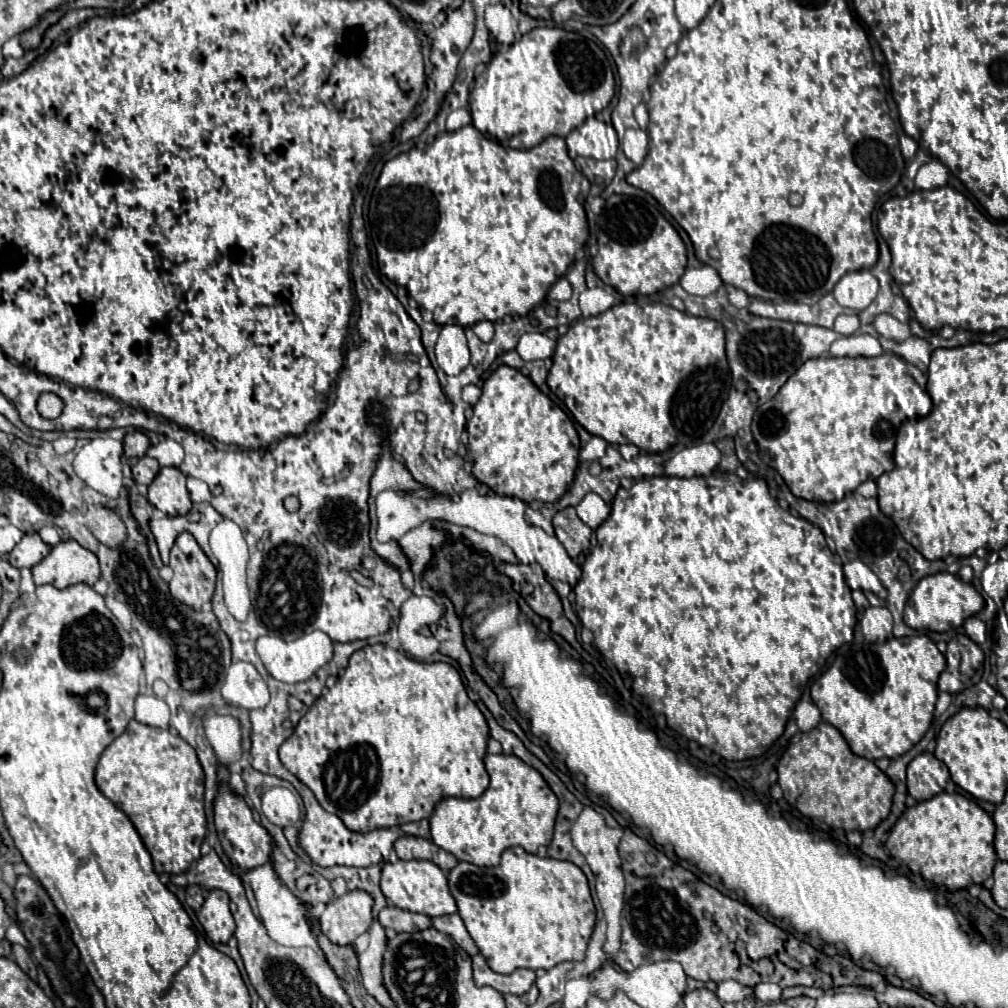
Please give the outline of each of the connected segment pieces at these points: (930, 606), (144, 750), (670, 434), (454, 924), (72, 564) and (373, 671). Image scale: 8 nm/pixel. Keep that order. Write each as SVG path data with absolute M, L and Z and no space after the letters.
M938 572L922 578L912 596L908 598L908 606L904 610L904 622L914 630L934 630L946 632L950 628L958 628L966 618L978 614L984 608L984 598L976 592L976 588L950 572Z
M130 720L126 732L118 736L100 756L96 766L96 784L100 792L110 798L122 812L130 818L136 832L140 834L144 846L148 848L154 872L162 874L182 874L186 872L198 858L200 846L206 836L206 816L204 816L204 772L196 758L194 748L180 738L178 734L162 728L152 728L140 724L138 720Z
M662 302L656 304L646 304L646 306L638 306L638 304L616 304L610 310L606 310L604 314L598 316L590 316L590 318L580 318L574 322L574 326L568 328L568 332L564 336L558 338L558 346L552 358L552 368L548 374L548 386L550 390L564 402L564 406L572 412L572 416L578 420L578 424L582 424L590 434L604 438L608 444L636 444L640 450L644 452L666 452L668 448L676 446L676 444L696 444L714 424L722 402L728 396L730 384L732 384L732 376L730 376L730 368L726 362L726 352L724 352L724 330L722 324L712 320L712 318L698 318L692 316L688 312L680 312L672 306L666 306Z
M446 914L446 916L438 916L432 918L432 926L444 934L448 934L462 950L466 950L470 956L474 956L478 952L478 946L472 942L462 918L458 914Z
M64 540L32 568L32 574L36 584L66 588L78 582L86 582L92 586L100 578L100 566L94 552L82 548L76 540Z
M374 644L374 646L364 646L362 650L356 650L344 674L336 680L336 684L322 698L318 698L310 706L310 710L300 718L294 734L288 740L284 740L284 744L280 746L280 760L302 784L306 784L314 792L316 800L320 802L324 810L328 810L330 814L336 814L348 826L348 830L356 830L364 834L364 830L394 828L408 822L422 820L422 818L430 818L430 814L434 812L434 806L444 798L478 798L488 788L488 772L484 768L488 738L490 738L490 730L488 730L486 718L478 710L478 706L468 698L462 676L454 666L444 662L434 662L434 664L416 662L412 658L406 658L398 650L390 648L388 644Z

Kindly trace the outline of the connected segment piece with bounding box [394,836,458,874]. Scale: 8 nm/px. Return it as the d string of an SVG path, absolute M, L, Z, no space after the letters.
M402 836L396 840L394 844L396 854L402 860L430 860L436 866L440 866L440 870L444 874L448 874L456 864L456 856L452 856L450 852L438 848L432 840L428 838L418 838L418 836Z

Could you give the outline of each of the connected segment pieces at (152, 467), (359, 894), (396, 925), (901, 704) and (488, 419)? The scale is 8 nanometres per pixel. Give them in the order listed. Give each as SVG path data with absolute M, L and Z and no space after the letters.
M142 456L132 464L134 482L140 486L148 486L158 472L160 472L160 464L156 458L150 458L150 456Z
M350 890L326 904L320 914L320 928L338 946L352 944L372 924L374 900L364 890Z
M386 906L380 912L378 920L380 920L380 924L384 928L390 928L390 930L394 930L398 934L400 932L412 932L412 930L416 930L414 928L414 922L412 922L412 914L406 912L406 910L400 910L396 906Z
M928 636L892 638L882 644L852 642L836 650L834 662L812 684L810 692L814 704L822 712L822 718L840 730L854 754L868 760L878 760L880 752L888 758L896 758L900 754L906 754L930 728L938 696L938 678L944 668L946 658Z
M510 366L496 368L496 372L482 386L482 396L474 404L474 416L466 424L466 430L470 434L468 454L472 462L472 474L492 492L514 496L524 502L556 502L570 488L578 466L578 432L574 430L572 420L520 370Z

